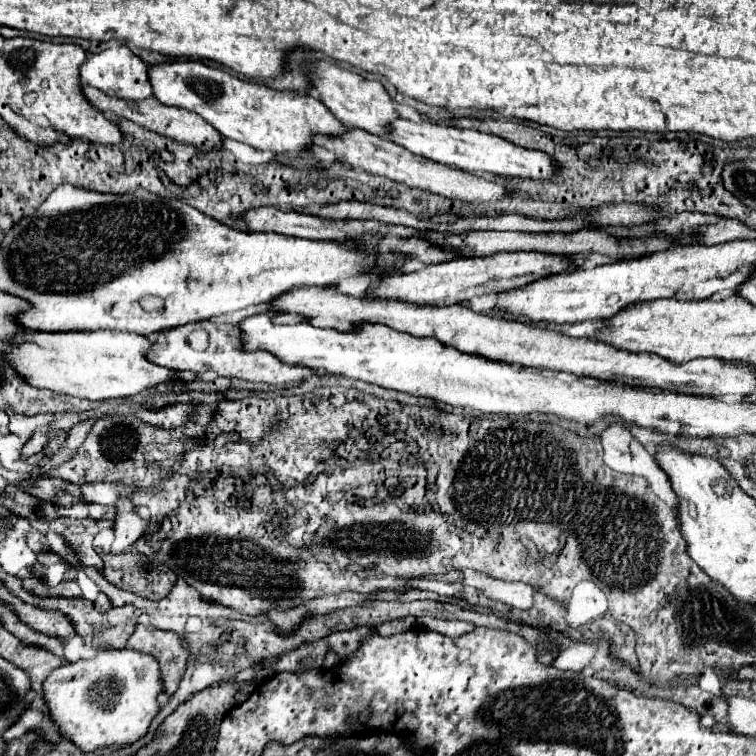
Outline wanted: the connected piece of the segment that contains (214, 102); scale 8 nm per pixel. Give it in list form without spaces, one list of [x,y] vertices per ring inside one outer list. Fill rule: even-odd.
[[[202,61],[156,65],[150,69],[150,83],[154,85],[156,99],[164,105],[194,111],[210,121],[224,137],[248,143],[260,151],[272,151],[274,155],[302,153],[314,143],[316,135],[342,137],[342,133],[348,131],[348,127],[314,95],[274,91],[266,85],[244,81],[226,71],[208,67]]]

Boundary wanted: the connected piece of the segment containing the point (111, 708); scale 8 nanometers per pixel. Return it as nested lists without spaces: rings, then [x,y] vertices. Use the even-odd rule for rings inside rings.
[[[100,649],[94,659],[80,659],[76,663],[68,663],[62,669],[56,669],[44,681],[44,699],[48,703],[52,719],[58,723],[60,733],[80,745],[84,751],[94,751],[102,747],[120,749],[138,741],[158,713],[156,697],[162,693],[160,669],[154,657],[132,651],[132,649]]]

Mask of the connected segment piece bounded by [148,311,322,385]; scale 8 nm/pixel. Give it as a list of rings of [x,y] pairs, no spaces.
[[[238,311],[238,313],[228,313],[228,315],[212,317],[206,321],[174,327],[162,333],[162,337],[154,343],[154,349],[148,353],[148,357],[152,357],[152,361],[162,367],[170,367],[178,371],[194,371],[196,375],[216,373],[222,377],[236,377],[236,379],[258,381],[268,385],[298,385],[312,375],[322,375],[306,367],[282,365],[282,361],[278,361],[274,355],[266,351],[242,353],[238,349],[238,321],[242,321],[242,317],[248,317],[248,315],[250,315],[248,311]]]

